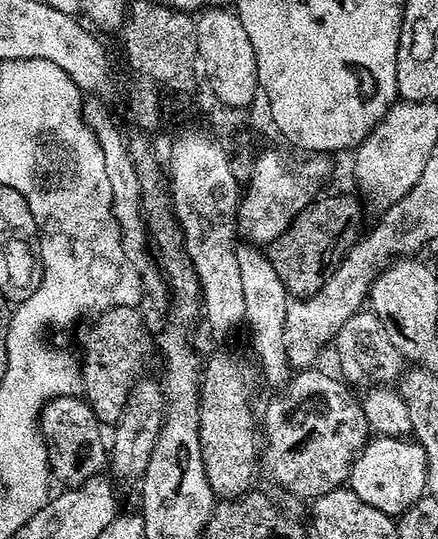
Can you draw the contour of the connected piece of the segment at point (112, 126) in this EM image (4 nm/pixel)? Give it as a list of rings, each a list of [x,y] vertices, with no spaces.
[[[87,98],[81,106],[81,113],[85,123],[90,127],[92,134],[98,139],[105,160],[107,182],[111,189],[111,210],[114,211],[115,221],[119,225],[120,242],[123,254],[139,276],[141,292],[146,301],[150,301],[154,308],[162,309],[170,301],[170,290],[167,278],[161,270],[155,254],[151,251],[152,245],[148,236],[147,225],[144,222],[141,207],[141,188],[138,175],[133,171],[133,161],[129,157],[127,138],[121,133],[111,113],[99,98]]]

